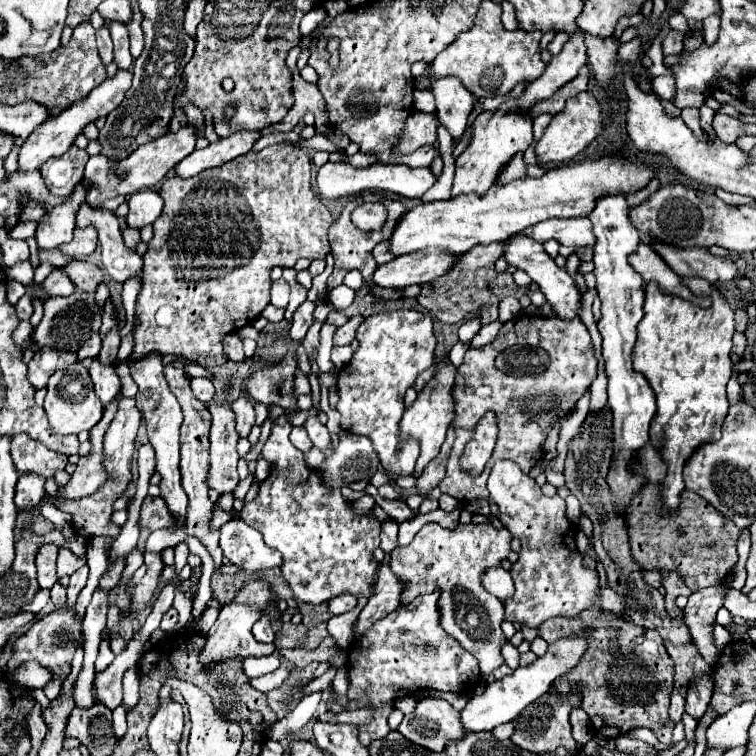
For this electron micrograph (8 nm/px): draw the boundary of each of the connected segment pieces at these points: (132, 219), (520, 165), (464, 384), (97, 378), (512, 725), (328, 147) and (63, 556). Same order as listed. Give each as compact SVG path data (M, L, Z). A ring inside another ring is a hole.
M142 190L138 194L132 194L128 200L130 212L126 216L128 226L142 230L144 226L152 224L160 216L162 204L164 204L164 200L154 190Z
M518 152L518 154L514 154L514 158L500 170L500 174L498 174L498 178L496 178L496 186L504 186L504 184L508 184L510 180L518 180L518 178L526 178L528 174L526 174L526 162L524 162L524 154L522 152Z
M516 316L500 328L494 342L482 348L468 348L464 356L464 364L456 372L456 384L452 390L454 398L454 430L456 440L448 460L446 478L438 484L444 494L460 502L470 502L476 498L488 498L486 480L490 474L490 464L496 460L514 460L524 474L542 458L544 440L548 428L568 410L572 410L584 390L596 378L596 358L590 334L580 318L560 320L560 318L530 318ZM514 344L532 344L540 346L550 356L550 366L544 374L538 376L506 376L494 366L494 358L498 352L514 346ZM486 412L494 412L498 422L498 440L494 452L490 456L490 464L486 464L482 476L474 478L460 468L460 458L464 454L466 444L472 440L476 424L486 416Z
M94 360L90 366L90 376L94 382L96 396L104 406L108 406L120 394L120 380L114 372L114 366L102 366L98 360Z
M514 718L512 722L506 722L506 724L502 724L502 726L498 726L496 730L492 730L492 734L494 734L496 738L500 738L500 740L506 740L506 738L510 738L510 736L514 734L516 726L518 726L518 718Z
M316 134L314 138L306 140L306 148L312 148L312 150L326 150L326 152L334 152L336 146L324 136L324 134Z
M60 548L58 560L56 560L56 572L58 572L58 578L76 572L82 564L86 564L86 558L78 558L78 556L74 556L70 550Z

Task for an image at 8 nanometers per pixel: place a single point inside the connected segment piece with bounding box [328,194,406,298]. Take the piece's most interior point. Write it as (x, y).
(352, 248)

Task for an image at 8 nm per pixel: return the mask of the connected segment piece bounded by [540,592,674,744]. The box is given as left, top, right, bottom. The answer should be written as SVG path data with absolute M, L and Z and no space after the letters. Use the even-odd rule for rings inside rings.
M600 592L594 604L578 616L556 616L540 626L540 636L550 644L574 634L584 634L588 648L580 662L554 682L554 690L582 698L580 706L586 710L598 738L618 738L634 728L648 728L656 734L658 742L670 744L674 722L668 716L668 704L674 686L674 662L670 662L662 638L620 614L604 614Z

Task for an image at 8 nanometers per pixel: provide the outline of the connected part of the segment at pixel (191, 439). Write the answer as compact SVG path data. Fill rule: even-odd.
M166 366L164 370L166 380L170 384L170 390L174 392L174 396L180 400L182 406L182 414L184 414L184 422L180 426L180 470L182 470L182 486L190 498L190 506L188 506L188 514L186 514L186 532L188 536L196 536L210 552L210 556L216 562L216 568L222 566L222 550L218 546L218 530L208 530L208 524L212 518L213 502L209 498L209 488L206 479L206 462L208 462L208 432L210 432L210 412L206 408L206 404L202 404L198 398L194 398L192 390L190 390L190 380L186 378L186 374L174 366Z

